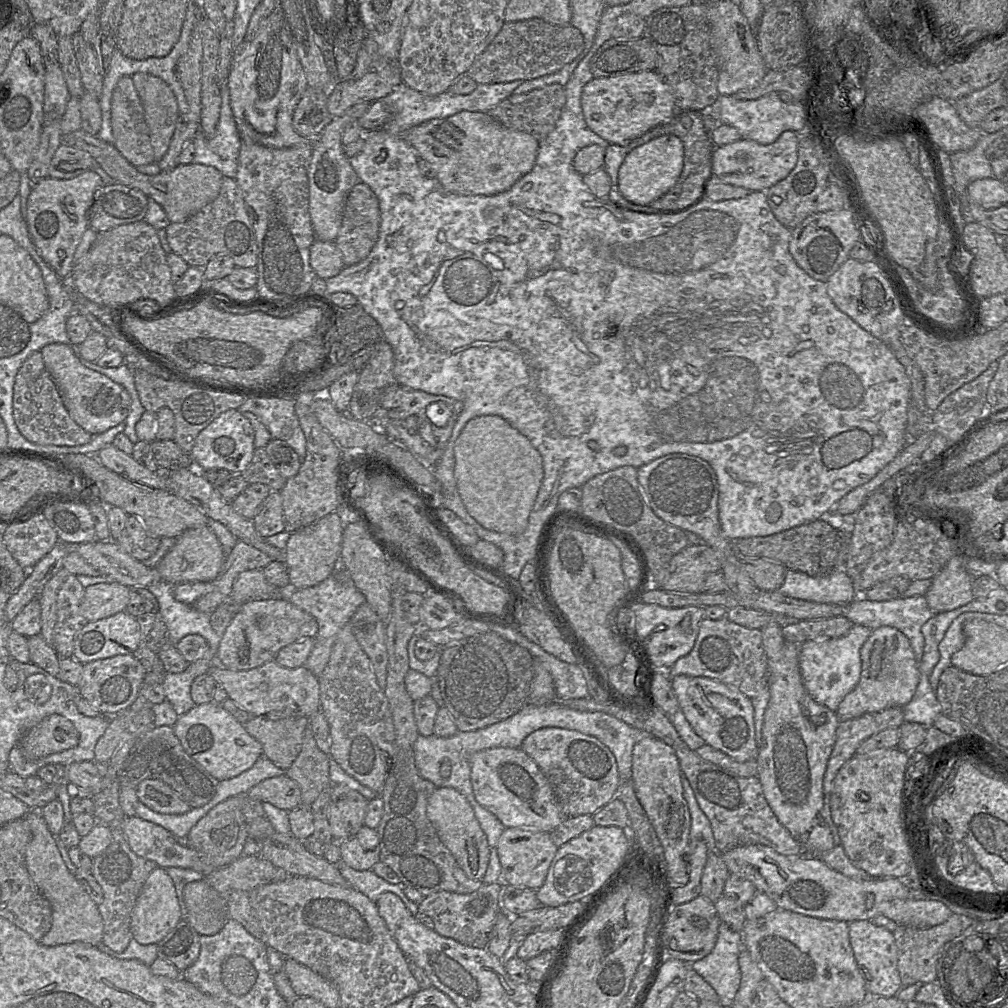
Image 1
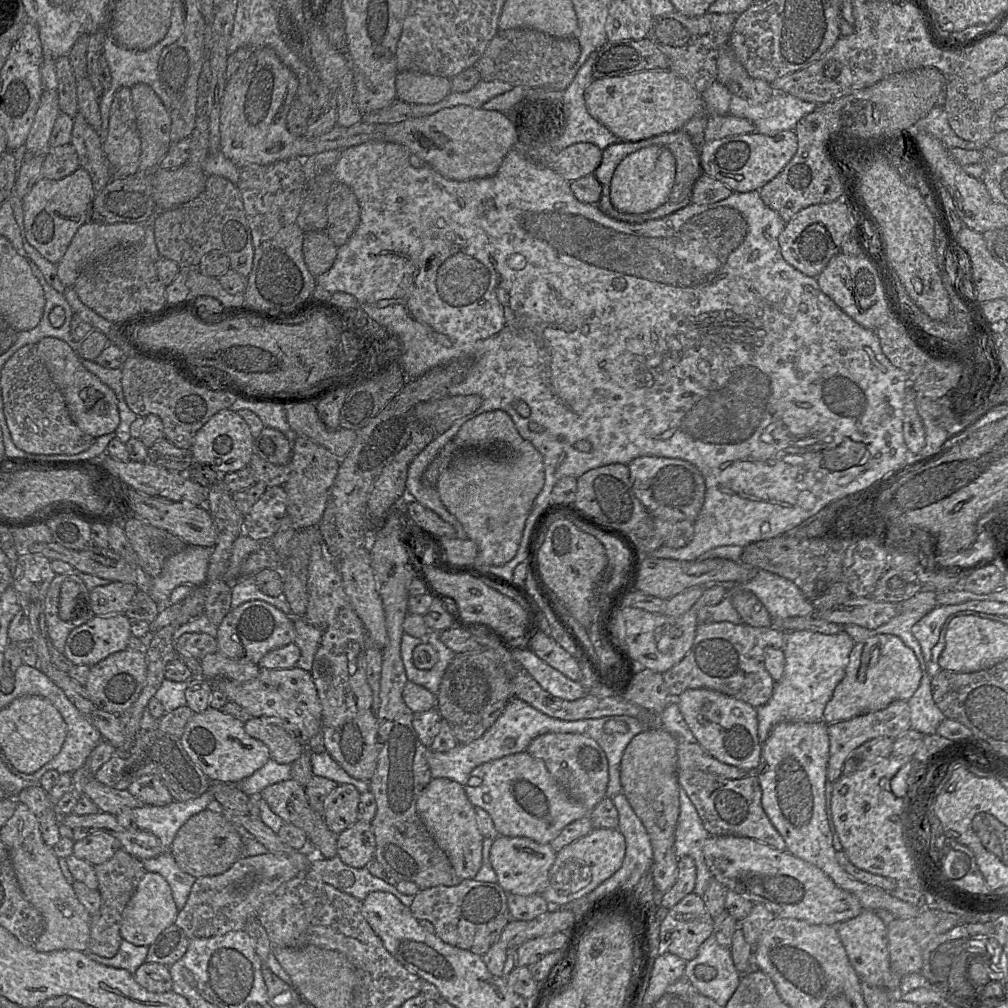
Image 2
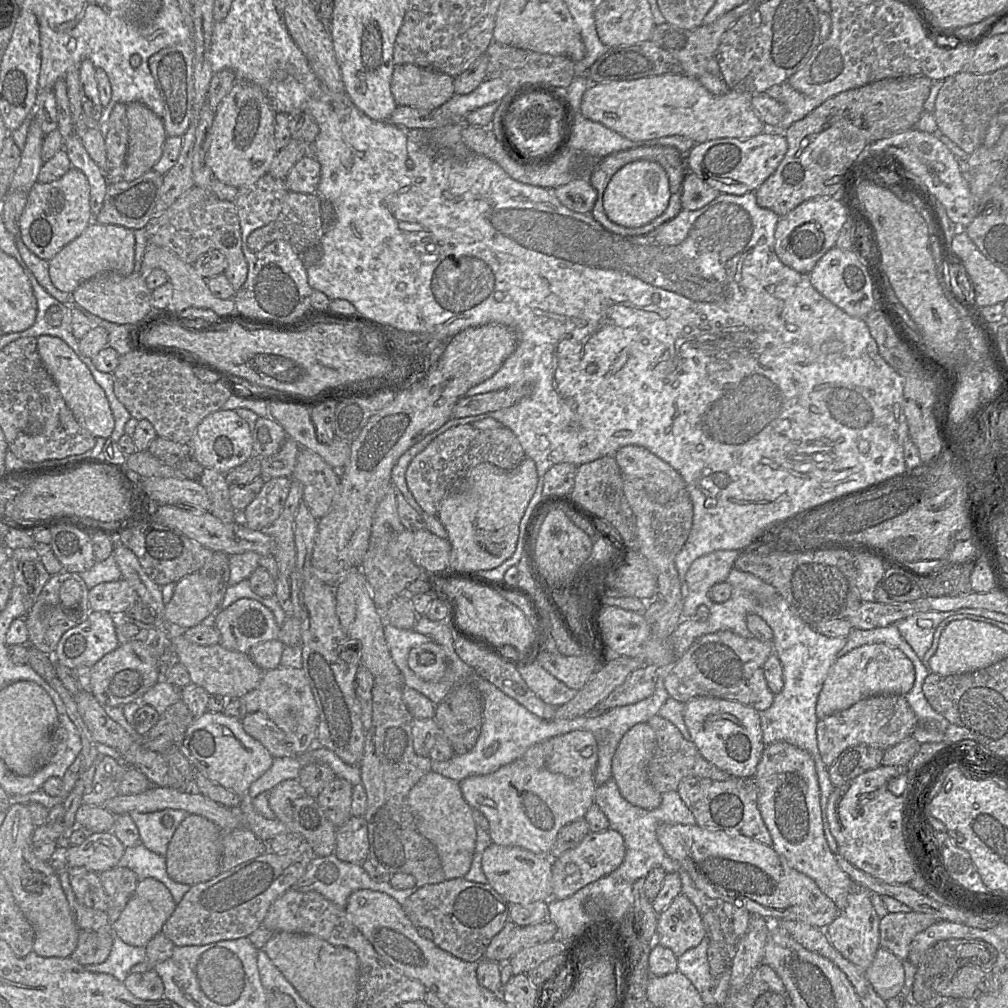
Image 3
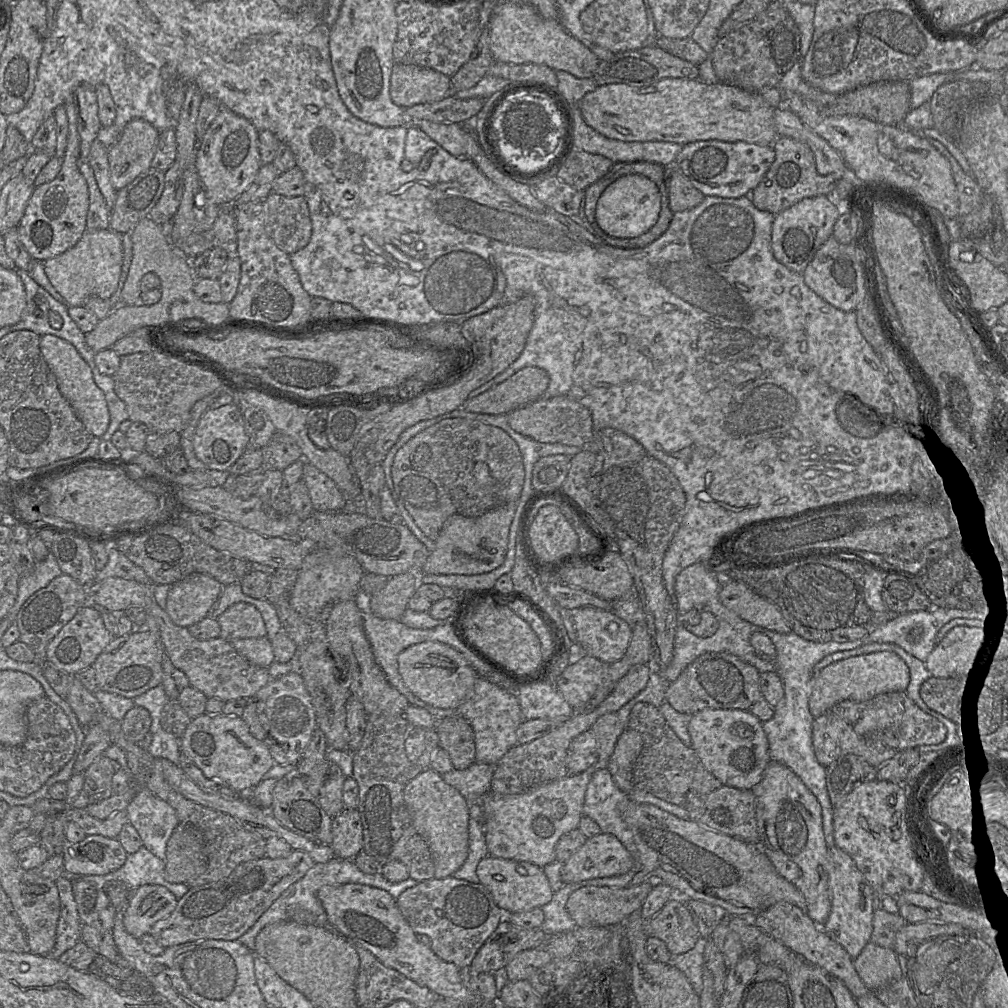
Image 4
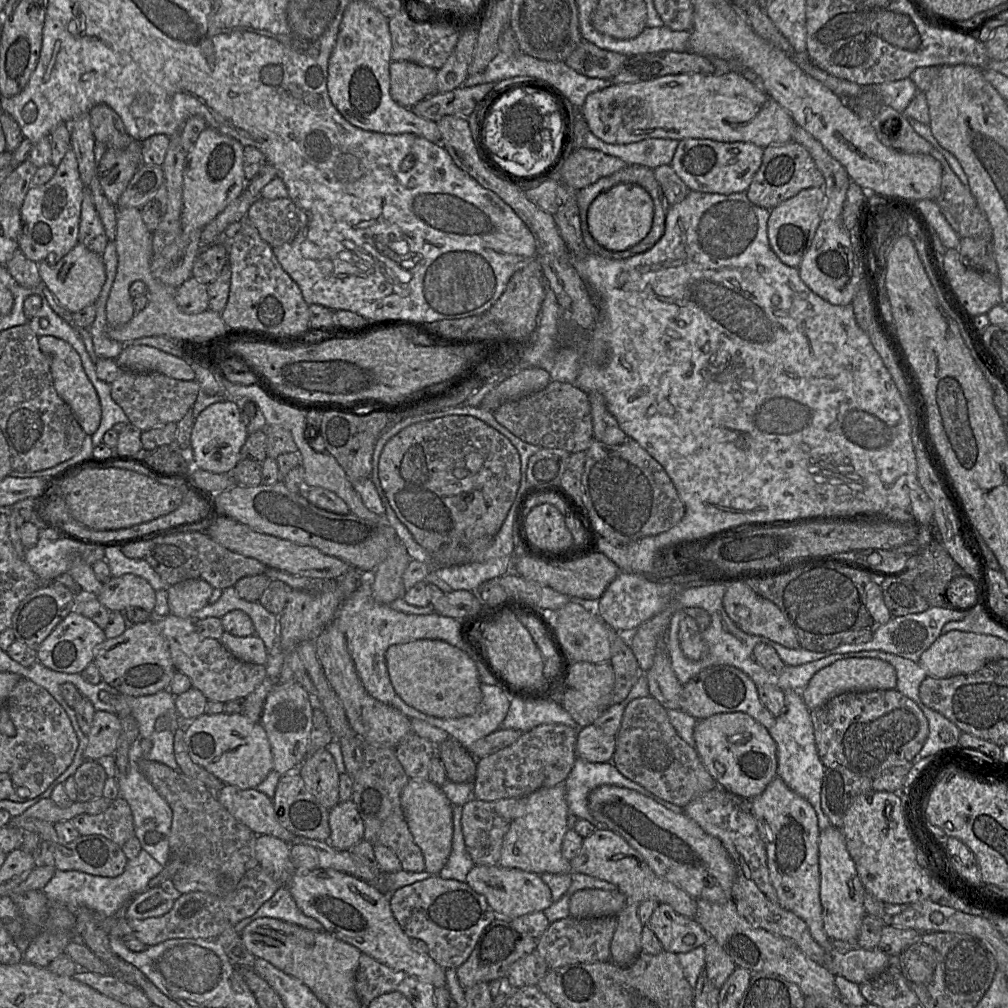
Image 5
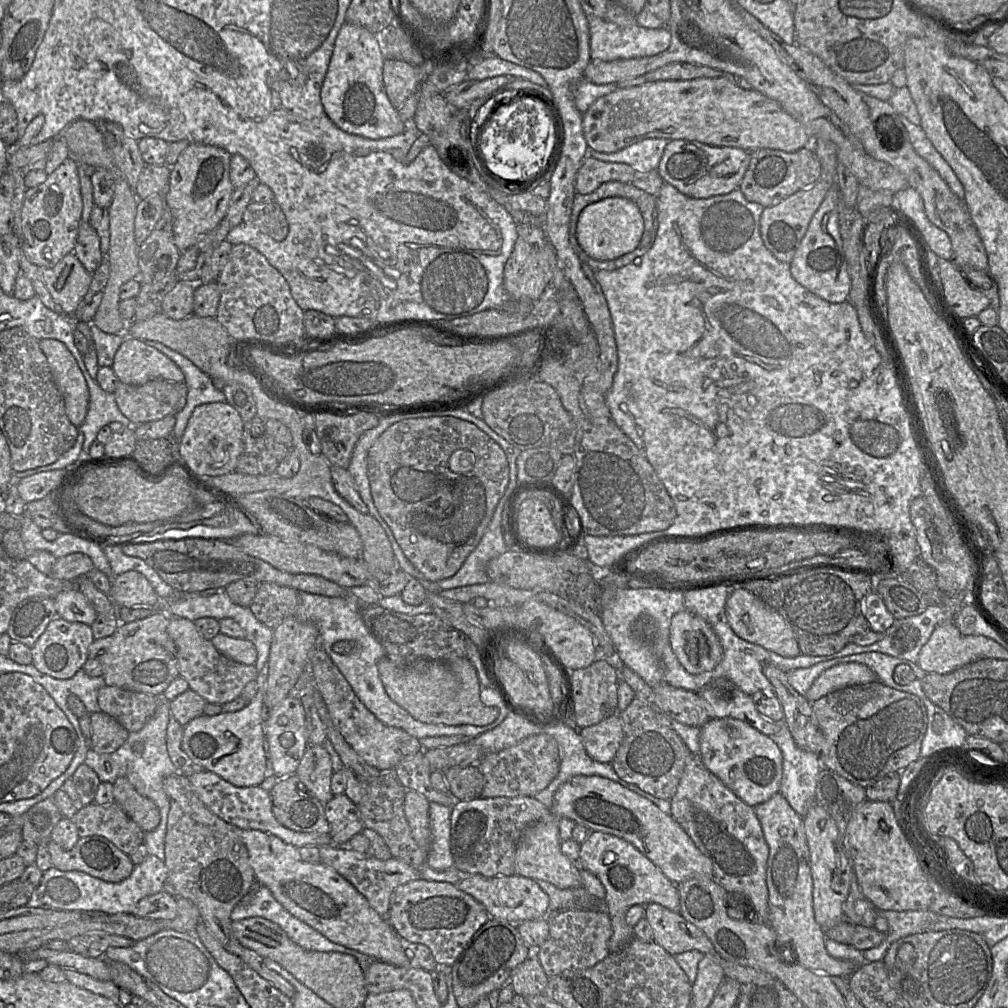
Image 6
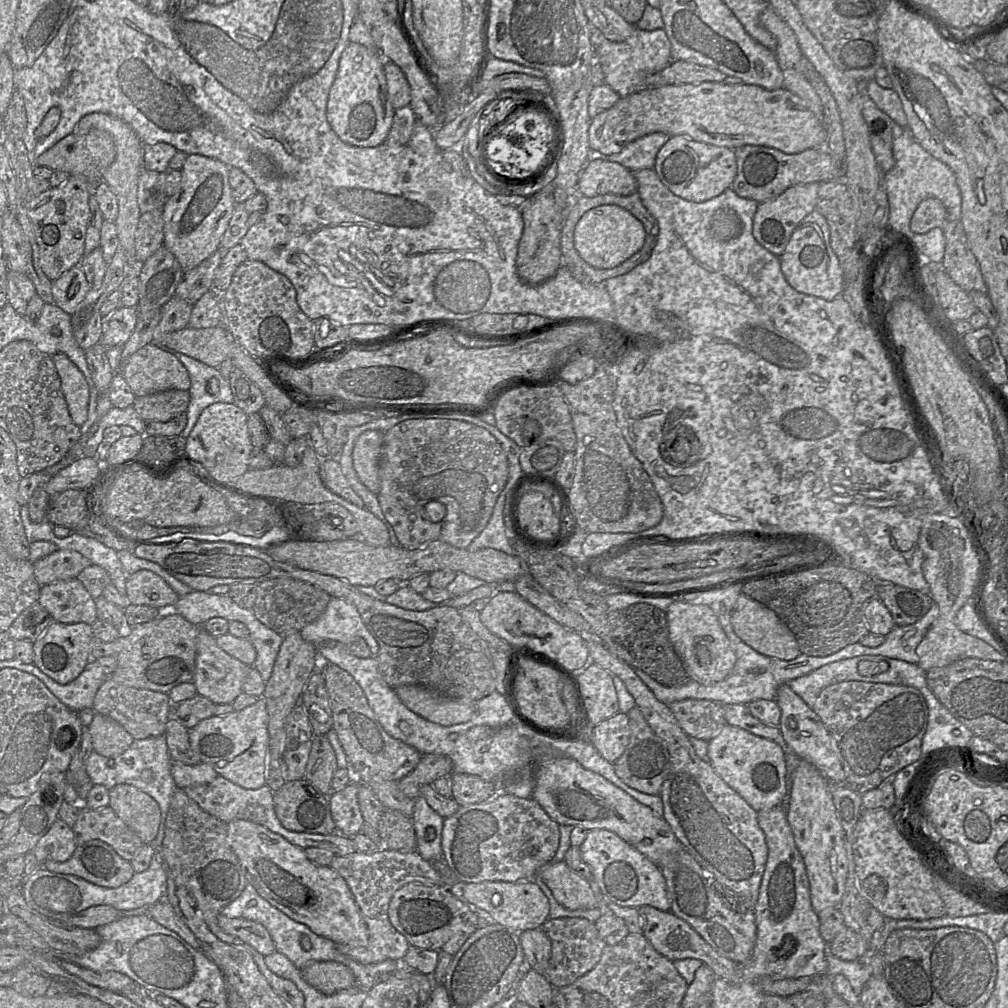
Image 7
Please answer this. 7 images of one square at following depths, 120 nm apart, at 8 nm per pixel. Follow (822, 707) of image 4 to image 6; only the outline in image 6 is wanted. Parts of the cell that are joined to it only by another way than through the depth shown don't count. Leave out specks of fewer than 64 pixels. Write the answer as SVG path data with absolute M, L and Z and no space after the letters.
M856 662L838 664L821 673L804 697L809 702L814 702L839 689L874 681L877 681L876 674L864 664Z

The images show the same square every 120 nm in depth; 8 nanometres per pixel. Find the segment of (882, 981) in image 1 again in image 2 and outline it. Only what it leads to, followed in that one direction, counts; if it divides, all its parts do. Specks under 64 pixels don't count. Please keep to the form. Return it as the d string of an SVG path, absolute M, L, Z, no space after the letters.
M863 910L857 917L834 927L837 929L848 959L861 982L886 990L886 976L890 971L887 925L874 911Z

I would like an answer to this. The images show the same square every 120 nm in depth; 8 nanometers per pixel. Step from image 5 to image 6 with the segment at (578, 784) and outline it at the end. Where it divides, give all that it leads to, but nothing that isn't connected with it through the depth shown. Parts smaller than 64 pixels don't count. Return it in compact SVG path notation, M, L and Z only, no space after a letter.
M544 726L543 733L548 734L548 735L552 736L553 738L555 738L555 740L558 743L559 757L560 757L560 767L559 767L558 775L543 791L539 792L535 796L535 798L539 802L541 802L544 806L546 806L547 808L550 808L555 792L564 783L569 781L574 776L583 775L583 776L599 776L599 777L603 777L603 778L612 780L612 781L620 784L624 788L627 788L627 789L635 792L636 794L638 794L644 798L647 798L653 804L655 804L662 812L670 815L670 801L669 800L663 800L663 799L656 798L656 797L652 796L651 794L641 790L638 786L623 781L615 773L615 771L613 770L610 763L603 764L603 763L599 763L599 762L592 760L587 755L587 753L583 747L579 729L575 729L572 727L570 727L570 728L556 728L556 727Z

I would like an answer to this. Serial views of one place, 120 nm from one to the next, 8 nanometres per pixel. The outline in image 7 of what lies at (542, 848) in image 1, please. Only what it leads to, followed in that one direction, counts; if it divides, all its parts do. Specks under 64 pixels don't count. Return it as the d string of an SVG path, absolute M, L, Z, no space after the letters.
M532 879L519 882L464 883L455 881L448 888L458 899L464 900L471 907L484 911L491 922L517 933L529 929L538 929L548 919L548 901Z

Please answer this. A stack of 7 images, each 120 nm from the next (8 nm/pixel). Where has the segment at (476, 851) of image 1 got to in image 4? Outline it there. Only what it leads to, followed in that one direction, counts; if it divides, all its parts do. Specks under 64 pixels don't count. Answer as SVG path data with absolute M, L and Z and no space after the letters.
M430 767L406 785L403 797L415 830L430 848L435 865L434 878L452 876L468 856L470 802L457 789L444 782L442 776Z

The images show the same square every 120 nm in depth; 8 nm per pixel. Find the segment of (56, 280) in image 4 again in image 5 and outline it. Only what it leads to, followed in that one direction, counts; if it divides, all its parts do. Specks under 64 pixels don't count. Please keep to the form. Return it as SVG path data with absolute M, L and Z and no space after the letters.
M79 242L57 263L39 262L38 273L56 300L71 313L95 304L106 280L102 255L88 250Z

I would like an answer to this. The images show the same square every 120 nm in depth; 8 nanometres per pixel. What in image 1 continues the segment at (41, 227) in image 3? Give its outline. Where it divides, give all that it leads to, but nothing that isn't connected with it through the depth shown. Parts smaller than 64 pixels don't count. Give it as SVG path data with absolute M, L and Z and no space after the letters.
M89 169L72 179L44 178L33 187L27 199L26 222L31 239L44 261L61 279L70 276L74 269L74 254L89 227L89 209L102 185L101 176Z

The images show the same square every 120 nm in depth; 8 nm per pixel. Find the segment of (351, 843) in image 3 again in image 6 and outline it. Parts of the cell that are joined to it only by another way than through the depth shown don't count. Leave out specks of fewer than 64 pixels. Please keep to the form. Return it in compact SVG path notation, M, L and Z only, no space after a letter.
M334 795L324 808L334 845L346 846L353 836L362 833L364 826L361 813L347 795Z

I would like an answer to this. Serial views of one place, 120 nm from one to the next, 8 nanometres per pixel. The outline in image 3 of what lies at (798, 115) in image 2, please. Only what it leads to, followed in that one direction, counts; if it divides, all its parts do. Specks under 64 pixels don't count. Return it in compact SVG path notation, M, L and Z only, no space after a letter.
M786 80L780 84L780 100L785 106L785 114L777 126L783 133L792 123L804 118L824 101L809 97L795 90Z

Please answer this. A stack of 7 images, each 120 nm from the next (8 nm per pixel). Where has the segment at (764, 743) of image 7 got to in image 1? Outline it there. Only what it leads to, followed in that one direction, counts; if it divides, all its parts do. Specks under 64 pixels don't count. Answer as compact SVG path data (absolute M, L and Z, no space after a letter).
M678 675L671 679L671 683L681 711L705 744L740 762L756 758L758 746L750 698L732 685L707 677Z

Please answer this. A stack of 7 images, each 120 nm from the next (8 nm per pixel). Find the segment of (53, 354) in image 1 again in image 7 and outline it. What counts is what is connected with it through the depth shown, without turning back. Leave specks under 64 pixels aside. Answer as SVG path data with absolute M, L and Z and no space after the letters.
M64 353L52 357L61 381L61 390L68 406L69 415L77 426L87 419L89 387L83 373Z

